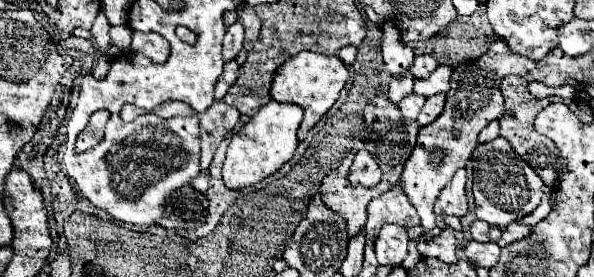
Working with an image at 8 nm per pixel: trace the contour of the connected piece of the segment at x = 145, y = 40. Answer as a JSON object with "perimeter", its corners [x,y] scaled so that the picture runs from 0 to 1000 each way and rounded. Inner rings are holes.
{"perimeter":[[[226,112],[222,119],[222,170],[219,177],[253,206],[259,227],[279,227],[283,199],[286,199],[283,148],[273,126],[266,126],[266,119]]]}

